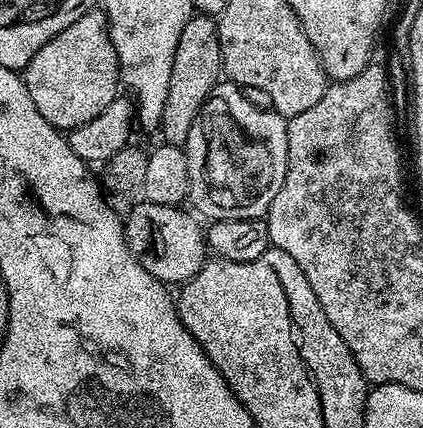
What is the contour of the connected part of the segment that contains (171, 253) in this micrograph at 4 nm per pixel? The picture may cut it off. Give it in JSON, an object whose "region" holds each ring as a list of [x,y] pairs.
{"region":[[[141,202],[125,217],[126,241],[132,254],[157,280],[167,286],[181,286],[202,269],[208,259],[203,225],[198,225],[181,207]]]}

